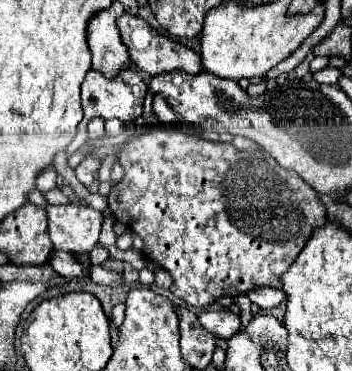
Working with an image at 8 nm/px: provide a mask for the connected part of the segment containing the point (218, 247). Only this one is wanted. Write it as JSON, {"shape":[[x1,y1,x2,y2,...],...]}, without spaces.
{"shape":[[173,127,153,129,135,137,119,155,125,175,113,185,107,203,111,215,145,241,145,257,167,269,175,281,171,293,187,305,205,307,217,297,237,297,257,285,281,287,281,275,291,267,313,229,325,223,325,207,299,175,277,165,263,149,237,151,231,143,207,141]]}

